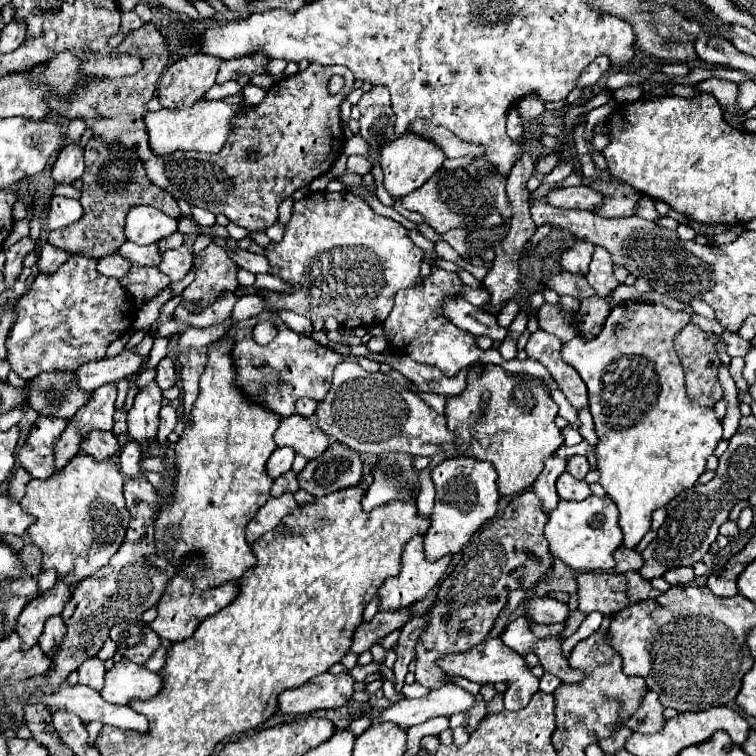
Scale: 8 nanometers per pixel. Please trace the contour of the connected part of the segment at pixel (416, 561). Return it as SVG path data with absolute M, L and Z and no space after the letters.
M413 537L407 545L405 545L405 553L403 553L403 567L401 567L401 573L397 577L391 577L387 579L381 589L377 591L377 597L379 597L379 611L397 611L397 609L405 609L405 607L411 607L413 603L421 601L437 583L439 579L443 577L447 565L449 565L451 557L443 557L435 563L427 561L425 559L425 553L423 553L423 537Z

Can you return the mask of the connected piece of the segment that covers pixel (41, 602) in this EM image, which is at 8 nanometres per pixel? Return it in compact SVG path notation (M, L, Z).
M57 581L53 589L25 605L15 625L15 633L21 637L21 649L31 649L33 645L39 643L45 619L59 615L63 611L65 603L71 597L71 591L73 585L67 587L65 581Z

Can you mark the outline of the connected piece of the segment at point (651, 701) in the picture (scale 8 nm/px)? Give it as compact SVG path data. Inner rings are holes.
M649 691L649 693L645 693L639 709L623 725L627 725L631 731L639 731L639 733L657 733L657 731L661 731L663 723L665 723L663 705L657 701L657 693Z

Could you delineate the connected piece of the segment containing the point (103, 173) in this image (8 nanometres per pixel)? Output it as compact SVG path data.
M91 137L85 147L85 173L83 173L83 191L81 205L85 209L85 217L77 221L77 225L69 225L59 231L49 233L49 243L57 249L65 249L71 255L85 255L93 259L101 259L105 255L113 255L127 241L123 227L125 217L131 207L151 205L169 213L171 217L181 217L177 201L157 185L153 185L147 175L141 159L127 149L109 149L101 145L97 137Z

